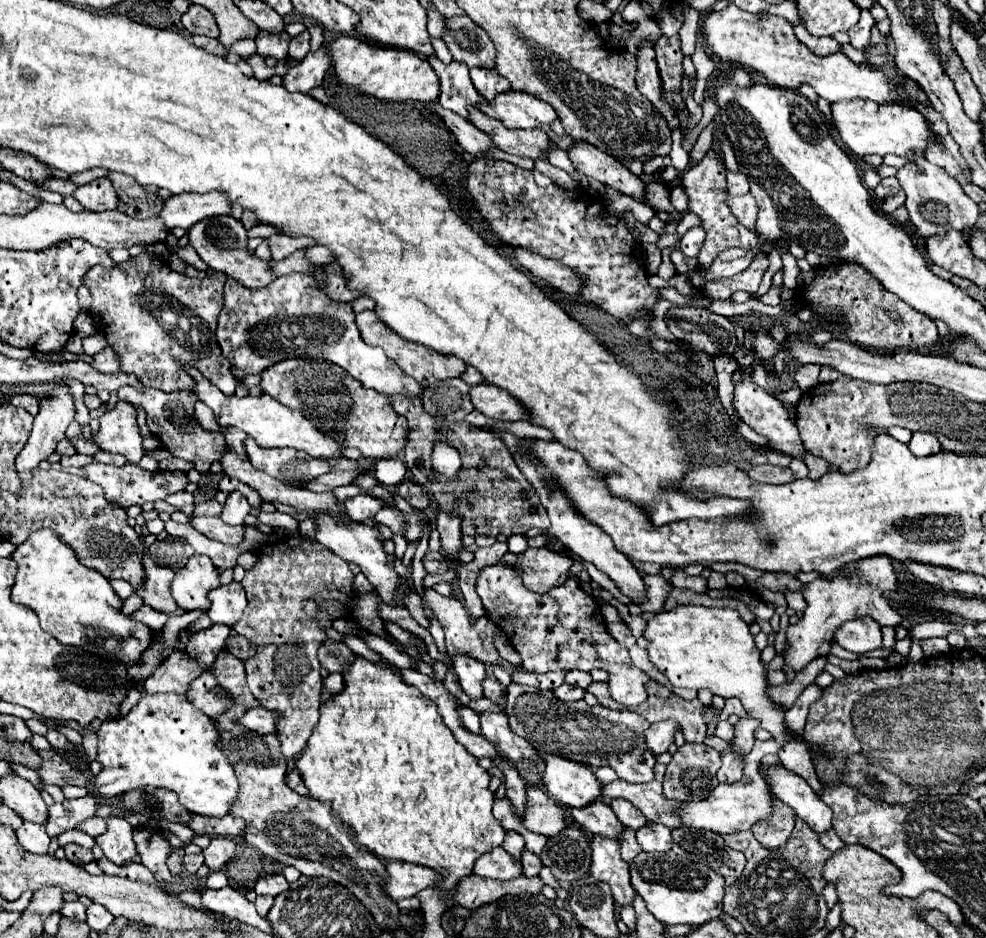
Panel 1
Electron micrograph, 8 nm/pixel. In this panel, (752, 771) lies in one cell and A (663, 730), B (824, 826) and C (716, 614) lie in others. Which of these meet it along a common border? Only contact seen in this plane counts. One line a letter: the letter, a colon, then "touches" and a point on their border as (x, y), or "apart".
A: apart
B: touches (764, 778)
C: touches (776, 741)

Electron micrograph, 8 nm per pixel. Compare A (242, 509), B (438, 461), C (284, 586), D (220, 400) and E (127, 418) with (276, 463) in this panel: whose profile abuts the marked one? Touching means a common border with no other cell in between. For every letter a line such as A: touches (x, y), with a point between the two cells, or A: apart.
A: apart
B: apart
C: apart
D: touches (282, 447)
E: apart

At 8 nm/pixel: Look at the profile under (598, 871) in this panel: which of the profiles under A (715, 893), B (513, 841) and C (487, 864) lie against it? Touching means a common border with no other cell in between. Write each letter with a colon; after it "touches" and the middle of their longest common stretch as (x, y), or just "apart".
A: touches (630, 880)
B: apart
C: apart

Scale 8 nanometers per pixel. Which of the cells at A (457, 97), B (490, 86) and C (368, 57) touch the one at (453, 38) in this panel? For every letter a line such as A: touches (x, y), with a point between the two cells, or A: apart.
A: touches (462, 63)
B: touches (483, 68)
C: apart

